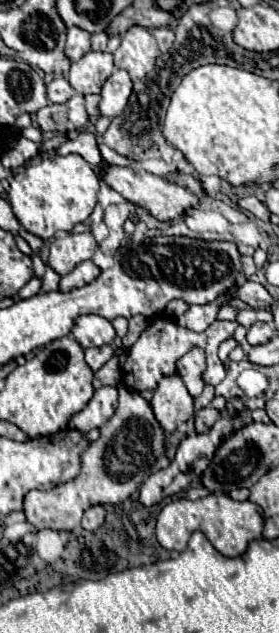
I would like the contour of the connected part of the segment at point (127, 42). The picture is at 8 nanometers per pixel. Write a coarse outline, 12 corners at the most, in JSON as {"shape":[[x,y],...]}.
{"shape":[[133,26],[113,56],[117,68],[143,80],[159,48],[147,28]]}

